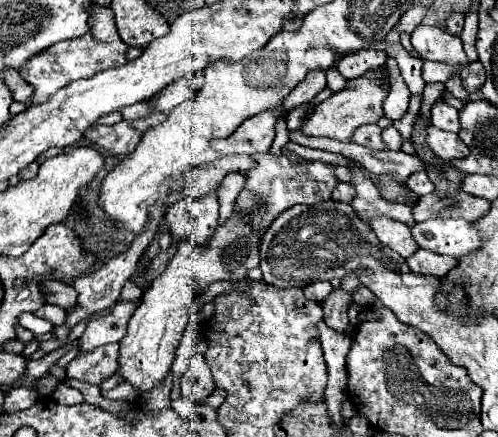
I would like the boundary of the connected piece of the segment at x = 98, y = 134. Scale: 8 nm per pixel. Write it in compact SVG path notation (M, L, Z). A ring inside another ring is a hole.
M157 112L157 114L151 114L141 120L121 120L113 126L89 126L89 130L85 132L85 138L89 138L93 144L107 150L109 154L123 158L129 152L133 152L135 144L139 142L141 134L147 128L157 126L163 120L165 120L165 114Z

